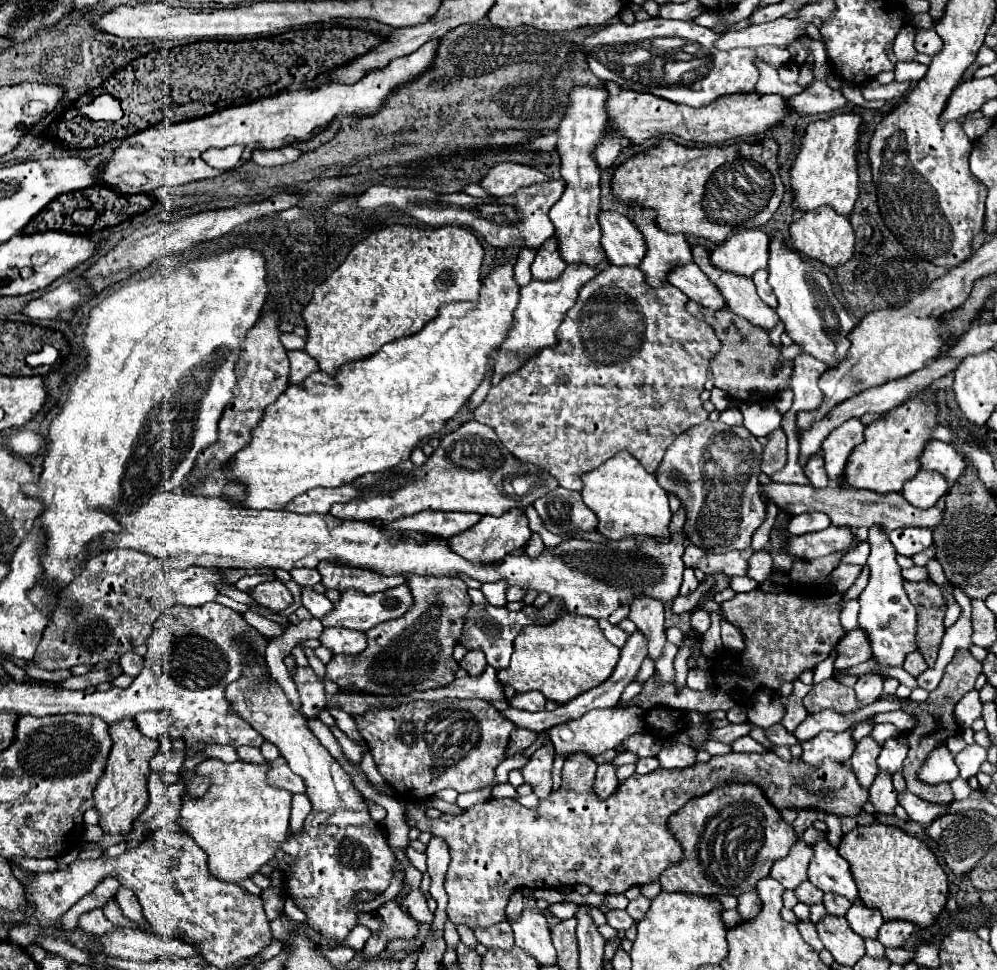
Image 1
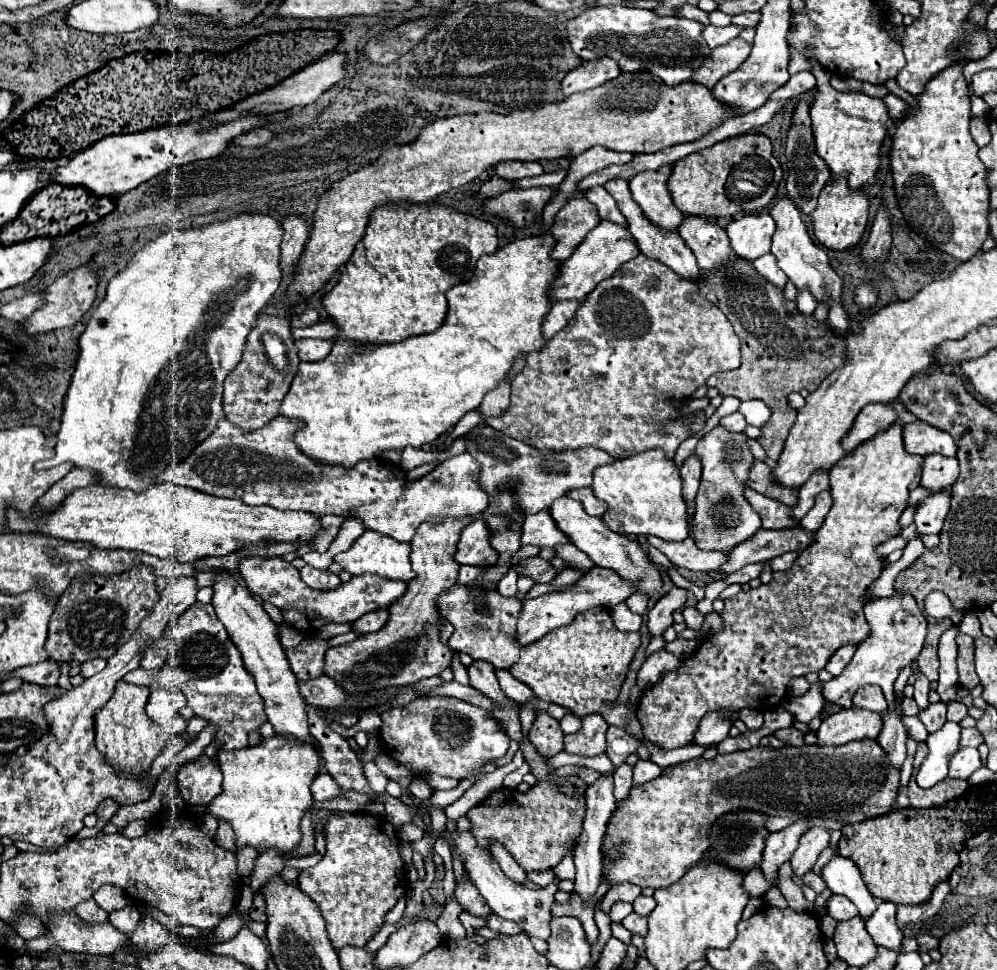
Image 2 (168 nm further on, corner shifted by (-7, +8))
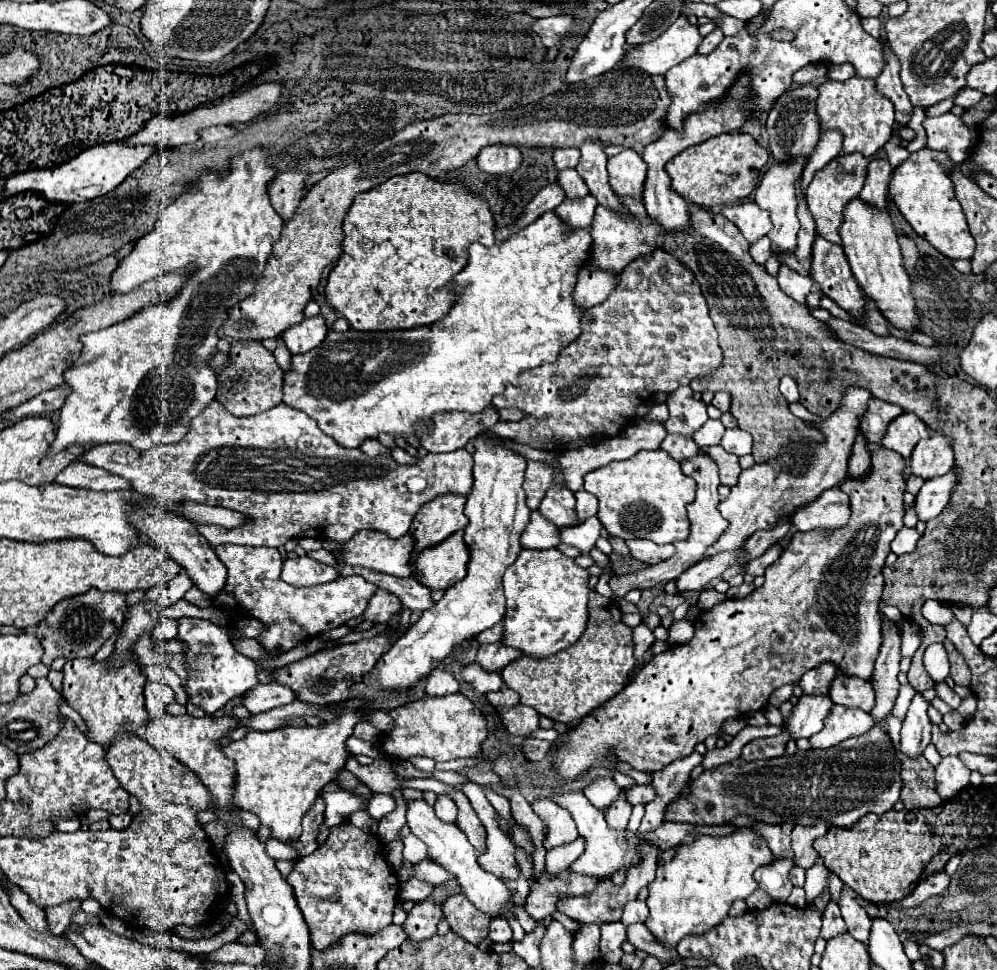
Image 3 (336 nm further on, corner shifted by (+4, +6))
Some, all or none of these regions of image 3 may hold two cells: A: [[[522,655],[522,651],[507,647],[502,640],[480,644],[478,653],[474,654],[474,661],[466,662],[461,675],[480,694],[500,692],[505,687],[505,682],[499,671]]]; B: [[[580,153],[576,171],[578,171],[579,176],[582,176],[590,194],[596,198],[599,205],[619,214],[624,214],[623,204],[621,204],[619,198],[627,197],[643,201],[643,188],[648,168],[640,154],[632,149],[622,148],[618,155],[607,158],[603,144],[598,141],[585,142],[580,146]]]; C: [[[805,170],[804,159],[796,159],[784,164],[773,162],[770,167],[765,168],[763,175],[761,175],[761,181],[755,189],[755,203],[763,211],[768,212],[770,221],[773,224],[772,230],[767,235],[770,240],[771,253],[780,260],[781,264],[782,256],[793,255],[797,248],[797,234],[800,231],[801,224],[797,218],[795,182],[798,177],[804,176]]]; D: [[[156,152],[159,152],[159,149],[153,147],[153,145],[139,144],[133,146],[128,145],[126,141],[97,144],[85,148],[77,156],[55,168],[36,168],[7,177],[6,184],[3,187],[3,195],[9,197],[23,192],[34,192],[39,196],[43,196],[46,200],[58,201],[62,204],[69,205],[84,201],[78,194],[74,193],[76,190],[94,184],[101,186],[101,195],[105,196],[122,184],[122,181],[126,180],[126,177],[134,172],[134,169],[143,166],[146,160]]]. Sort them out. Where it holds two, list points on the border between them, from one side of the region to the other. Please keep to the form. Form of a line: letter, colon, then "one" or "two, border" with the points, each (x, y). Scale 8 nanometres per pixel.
A: two, border (472, 661), (485, 670), (498, 672)
B: two, border (609, 158), (606, 163), (608, 183), (619, 197)
C: one
D: one

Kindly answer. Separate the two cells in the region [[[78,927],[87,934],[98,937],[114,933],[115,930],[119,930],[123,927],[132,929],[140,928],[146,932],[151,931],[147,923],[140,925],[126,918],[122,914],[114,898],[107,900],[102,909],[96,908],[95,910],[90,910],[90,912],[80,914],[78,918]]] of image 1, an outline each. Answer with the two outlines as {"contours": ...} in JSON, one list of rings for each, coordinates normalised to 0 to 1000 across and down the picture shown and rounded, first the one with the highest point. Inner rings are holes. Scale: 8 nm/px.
{"contours":[[[[110,926],[109,928],[107,928],[101,938],[104,939],[105,943],[109,946],[110,949],[113,949],[115,954],[121,954],[122,957],[140,957],[146,961],[151,960],[147,952],[143,952],[140,954],[136,953],[136,951],[130,948],[129,946],[126,946],[122,942],[121,937],[119,936],[119,933],[118,931],[116,931],[114,926]]],[[[96,936],[95,938],[90,938],[90,940],[80,942],[78,956],[87,963],[98,966],[114,962],[115,959],[122,957],[121,954],[115,954],[113,949],[110,949],[101,936]]]]}

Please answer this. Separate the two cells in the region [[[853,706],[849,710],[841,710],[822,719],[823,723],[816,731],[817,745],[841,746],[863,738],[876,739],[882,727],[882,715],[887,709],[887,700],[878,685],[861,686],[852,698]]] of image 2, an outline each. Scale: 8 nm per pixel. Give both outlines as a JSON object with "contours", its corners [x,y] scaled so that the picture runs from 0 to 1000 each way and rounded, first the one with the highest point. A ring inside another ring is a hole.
{"contours":[[[[871,705],[864,707],[855,720],[856,728],[868,730],[875,734],[887,736],[890,731],[890,722],[881,706]]],[[[855,728],[824,743],[818,754],[819,768],[844,769],[866,761],[879,762],[885,749],[885,736]]]]}

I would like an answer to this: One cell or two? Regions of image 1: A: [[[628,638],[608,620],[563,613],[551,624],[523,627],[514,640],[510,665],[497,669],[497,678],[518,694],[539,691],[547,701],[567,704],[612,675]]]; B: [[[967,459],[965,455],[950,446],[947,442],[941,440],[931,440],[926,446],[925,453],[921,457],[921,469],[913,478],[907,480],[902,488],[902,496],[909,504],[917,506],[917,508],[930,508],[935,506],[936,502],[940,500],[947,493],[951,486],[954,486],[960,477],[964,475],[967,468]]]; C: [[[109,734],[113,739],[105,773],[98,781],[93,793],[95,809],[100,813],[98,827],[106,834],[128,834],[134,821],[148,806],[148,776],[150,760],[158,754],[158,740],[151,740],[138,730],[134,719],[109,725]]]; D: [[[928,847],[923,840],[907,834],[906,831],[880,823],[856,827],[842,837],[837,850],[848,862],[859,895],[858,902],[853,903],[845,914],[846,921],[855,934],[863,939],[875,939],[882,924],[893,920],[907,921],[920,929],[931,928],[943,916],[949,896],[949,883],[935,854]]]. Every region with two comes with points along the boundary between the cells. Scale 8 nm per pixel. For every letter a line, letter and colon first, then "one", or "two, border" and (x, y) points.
A: two, border (599, 619), (598, 627), (603, 635), (620, 649)
B: two, border (920, 469), (939, 473), (949, 487)
C: one
D: two, border (858, 902), (860, 901), (869, 907), (876, 908), (885, 920)

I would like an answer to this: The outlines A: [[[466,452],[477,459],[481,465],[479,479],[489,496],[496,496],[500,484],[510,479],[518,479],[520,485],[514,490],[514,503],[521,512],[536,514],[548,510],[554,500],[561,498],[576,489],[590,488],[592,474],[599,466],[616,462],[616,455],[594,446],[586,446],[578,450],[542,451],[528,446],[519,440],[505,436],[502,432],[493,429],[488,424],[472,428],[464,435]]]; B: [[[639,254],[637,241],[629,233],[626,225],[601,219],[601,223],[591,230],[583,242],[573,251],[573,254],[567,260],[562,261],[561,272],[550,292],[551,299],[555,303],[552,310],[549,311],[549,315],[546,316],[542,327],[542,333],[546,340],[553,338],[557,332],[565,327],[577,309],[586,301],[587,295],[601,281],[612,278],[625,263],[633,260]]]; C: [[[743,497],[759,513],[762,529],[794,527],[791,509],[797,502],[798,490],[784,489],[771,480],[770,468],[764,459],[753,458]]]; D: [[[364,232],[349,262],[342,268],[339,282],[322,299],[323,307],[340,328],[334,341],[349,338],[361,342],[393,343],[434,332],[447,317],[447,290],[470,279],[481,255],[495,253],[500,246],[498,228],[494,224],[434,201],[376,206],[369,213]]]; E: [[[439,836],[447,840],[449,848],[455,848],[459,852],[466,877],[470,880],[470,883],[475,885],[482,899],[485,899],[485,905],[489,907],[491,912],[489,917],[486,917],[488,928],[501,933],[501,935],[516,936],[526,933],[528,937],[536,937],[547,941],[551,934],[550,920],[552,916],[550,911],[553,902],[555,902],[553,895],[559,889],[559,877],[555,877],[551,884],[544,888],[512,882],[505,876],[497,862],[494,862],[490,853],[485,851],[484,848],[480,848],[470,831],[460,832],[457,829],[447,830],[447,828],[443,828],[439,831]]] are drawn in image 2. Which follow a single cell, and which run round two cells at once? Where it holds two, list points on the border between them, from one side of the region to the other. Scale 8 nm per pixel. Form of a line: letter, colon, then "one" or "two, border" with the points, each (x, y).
A: one
B: two, border (585, 299), (561, 299), (555, 302)
C: two, border (747, 487), (778, 499), (791, 507)
D: one
E: two, border (491, 913), (513, 921), (523, 932)

